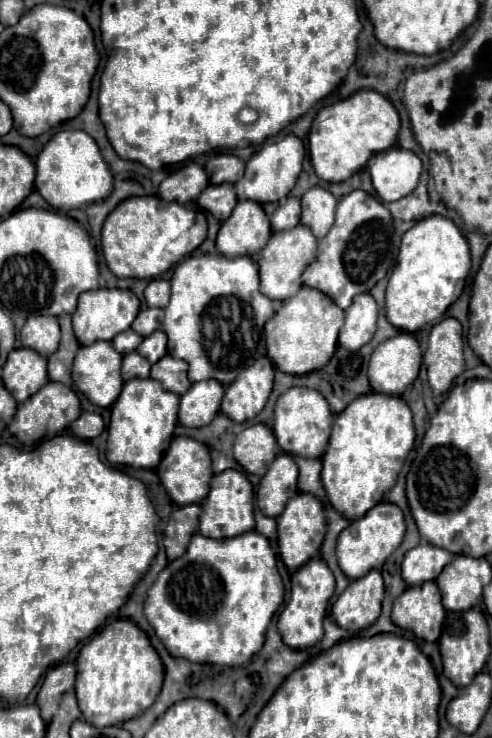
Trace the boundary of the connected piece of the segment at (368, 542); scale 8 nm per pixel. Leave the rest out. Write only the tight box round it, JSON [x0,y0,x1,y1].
[337,502,405,578]

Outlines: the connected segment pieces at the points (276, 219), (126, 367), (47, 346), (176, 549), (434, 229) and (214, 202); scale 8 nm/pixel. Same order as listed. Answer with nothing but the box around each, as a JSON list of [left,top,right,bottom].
[[271,196,301,232],[123,352,151,380],[21,316,61,356],[163,504,201,560],[385,216,475,332],[197,184,237,222]]

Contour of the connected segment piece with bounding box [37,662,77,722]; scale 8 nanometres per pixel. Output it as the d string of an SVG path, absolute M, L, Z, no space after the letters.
M67 662L67 664L59 664L47 670L45 680L41 684L41 690L37 694L37 706L41 710L41 718L45 722L49 722L53 718L53 714L57 712L59 700L61 696L73 688L75 684L75 664Z

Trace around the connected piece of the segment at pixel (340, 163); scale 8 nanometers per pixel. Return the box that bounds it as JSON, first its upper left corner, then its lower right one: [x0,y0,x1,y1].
[309,90,399,182]

